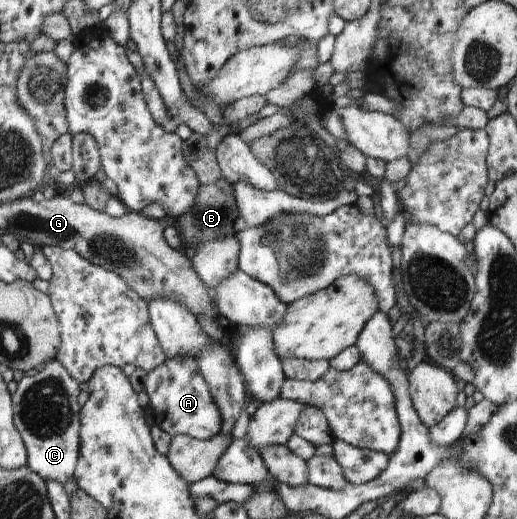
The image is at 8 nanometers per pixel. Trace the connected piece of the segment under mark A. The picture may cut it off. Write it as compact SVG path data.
M169 357L160 367L148 372L145 392L150 398L148 406L153 409L155 423L158 423L159 427L172 438L188 435L200 440L208 440L221 433L224 423L221 409L217 406L196 359Z

